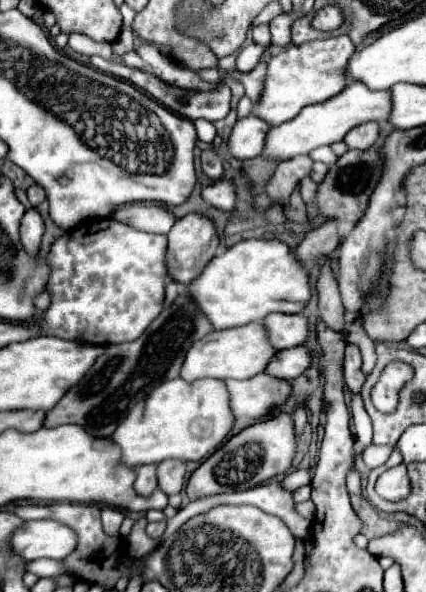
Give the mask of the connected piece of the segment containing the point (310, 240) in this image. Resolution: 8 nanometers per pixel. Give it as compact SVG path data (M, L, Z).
M330 219L306 233L304 241L296 247L296 255L298 259L302 259L302 263L312 263L314 259L336 251L338 243L340 243L340 237L338 237L336 219Z

